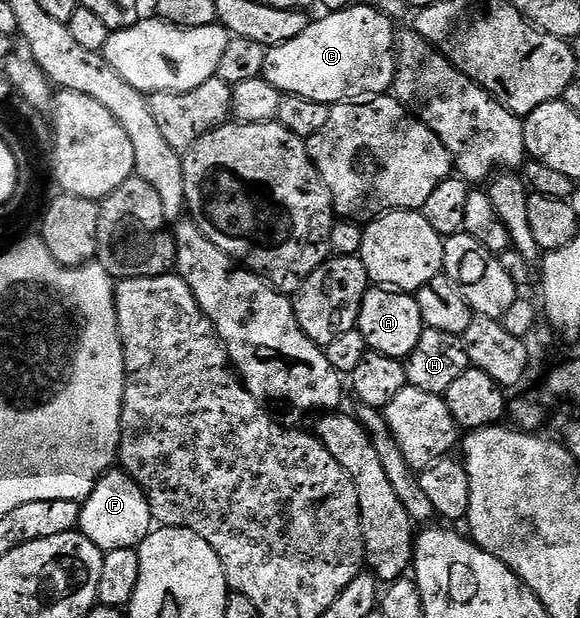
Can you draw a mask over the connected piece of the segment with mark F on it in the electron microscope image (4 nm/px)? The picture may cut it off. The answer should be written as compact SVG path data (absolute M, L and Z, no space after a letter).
M125 470L117 471L103 472L93 481L92 487L85 493L86 501L81 501L78 514L77 531L84 533L103 552L133 548L141 544L142 539L152 530L150 503L142 487Z

